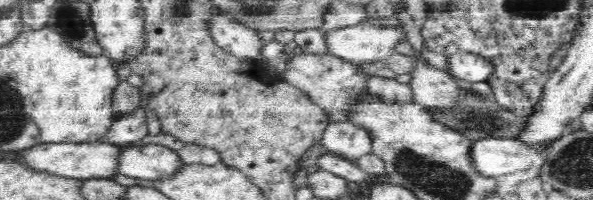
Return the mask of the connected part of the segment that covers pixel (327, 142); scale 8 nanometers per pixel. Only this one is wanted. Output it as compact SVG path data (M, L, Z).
M351 121L331 122L319 142L327 153L357 160L373 153L373 131Z

